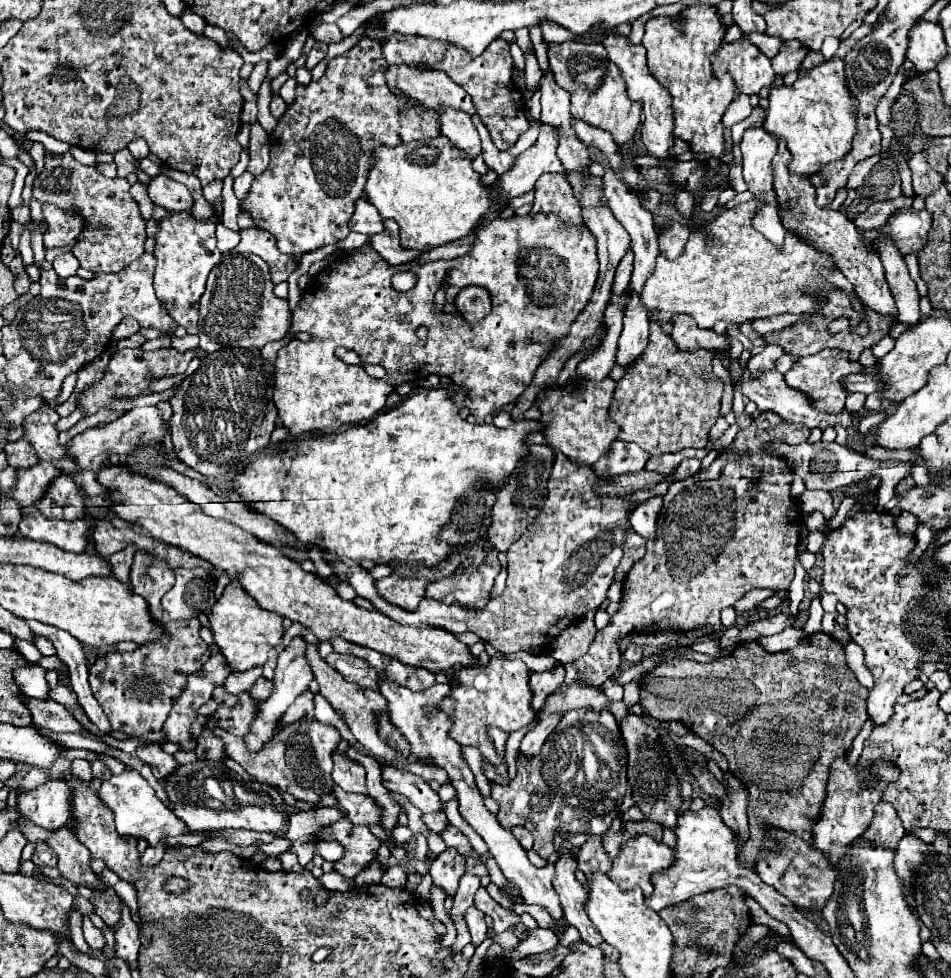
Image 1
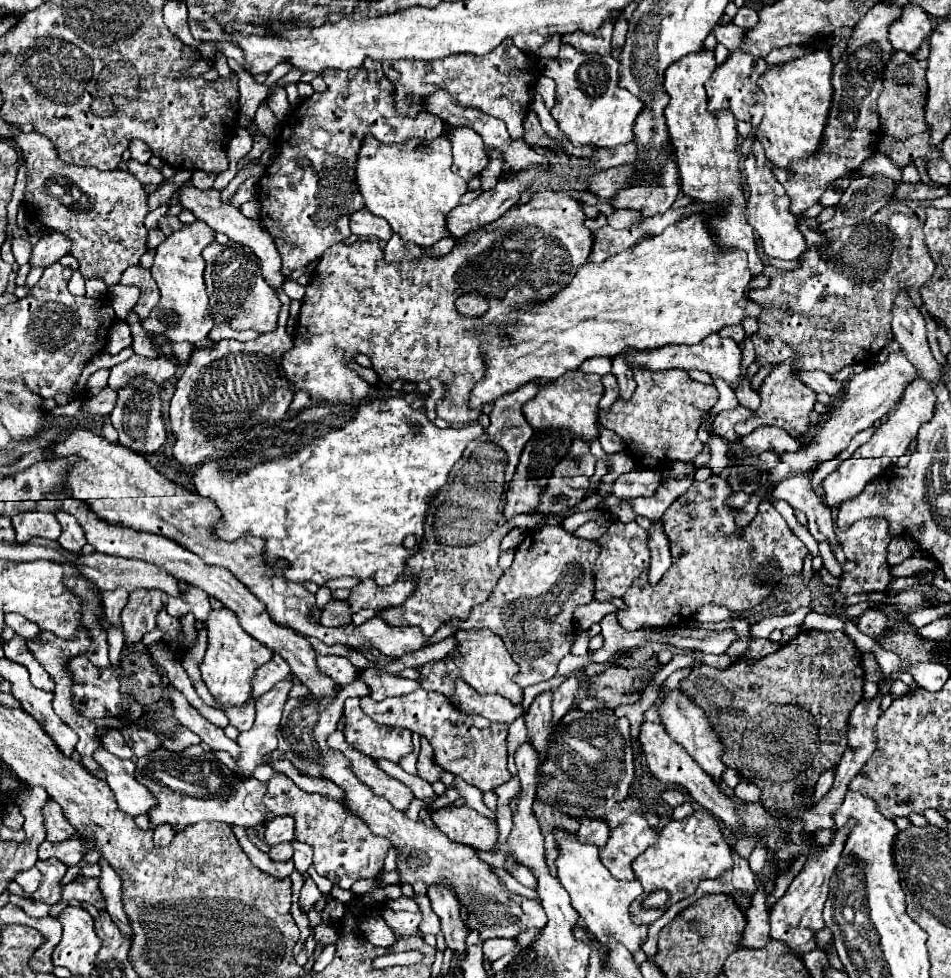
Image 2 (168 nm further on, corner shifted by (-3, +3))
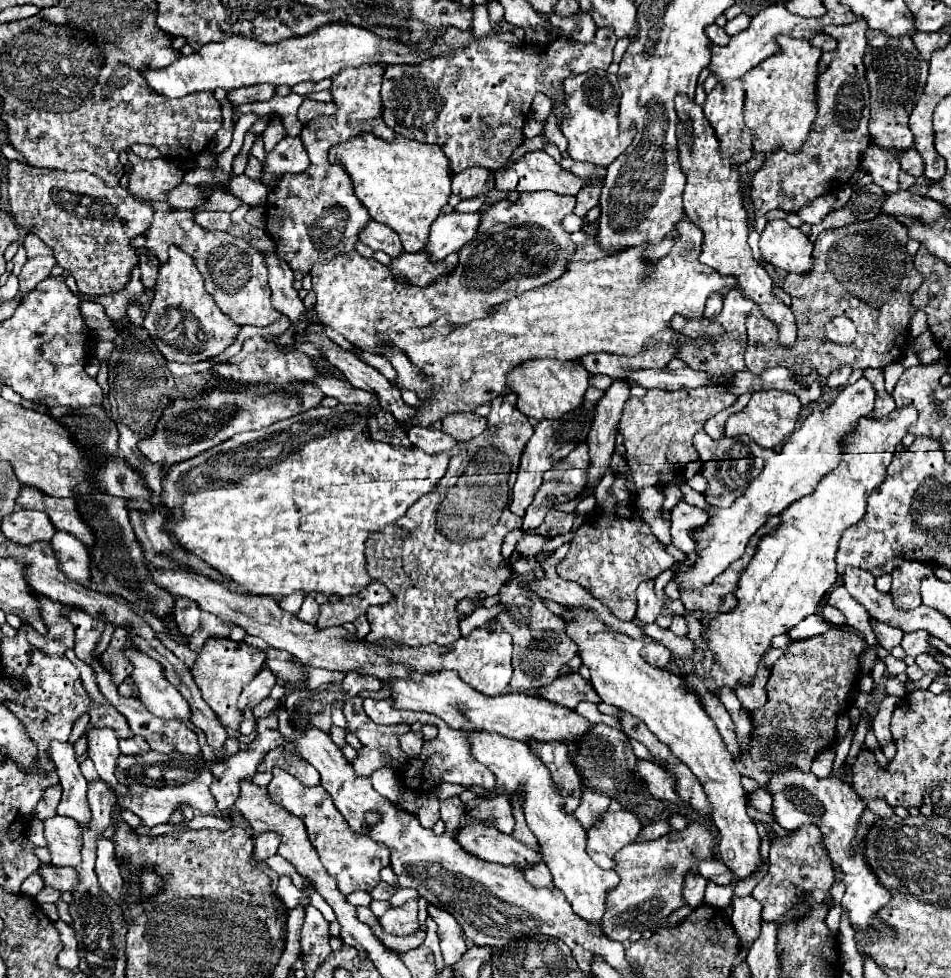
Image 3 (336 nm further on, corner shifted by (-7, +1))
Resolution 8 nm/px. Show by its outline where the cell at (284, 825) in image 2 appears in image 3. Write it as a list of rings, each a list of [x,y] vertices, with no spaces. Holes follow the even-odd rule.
[[[261,833],[255,839],[255,857],[257,859],[267,859],[277,853],[277,847],[281,843],[279,833]]]

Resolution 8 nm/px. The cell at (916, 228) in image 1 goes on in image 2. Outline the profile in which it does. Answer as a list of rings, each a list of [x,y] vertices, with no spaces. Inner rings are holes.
[[[887,203],[873,217],[853,227],[825,231],[825,237],[829,239],[831,245],[829,249],[825,247],[825,251],[813,251],[813,247],[809,247],[801,257],[801,265],[797,269],[775,275],[767,289],[749,291],[749,299],[765,307],[765,311],[757,317],[759,329],[751,337],[755,347],[755,363],[759,367],[777,365],[795,357],[793,361],[795,369],[803,371],[819,369],[829,375],[837,373],[847,365],[863,363],[865,359],[875,357],[885,347],[885,343],[893,339],[891,309],[895,297],[901,291],[907,291],[913,305],[921,307],[919,287],[925,281],[929,281],[929,277],[935,271],[935,263],[925,247],[921,223],[907,205]]]

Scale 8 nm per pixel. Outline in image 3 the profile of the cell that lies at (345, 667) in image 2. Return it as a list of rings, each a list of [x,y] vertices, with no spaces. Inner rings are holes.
[[[307,669],[307,687],[309,689],[317,689],[319,685],[325,683],[335,683],[335,681],[343,681],[345,673],[343,671],[327,671],[327,669]]]

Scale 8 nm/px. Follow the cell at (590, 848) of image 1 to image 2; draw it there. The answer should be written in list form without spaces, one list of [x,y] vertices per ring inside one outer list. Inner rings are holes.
[[[581,819],[577,837],[583,843],[593,843],[597,847],[603,847],[609,837],[609,825],[605,819]]]

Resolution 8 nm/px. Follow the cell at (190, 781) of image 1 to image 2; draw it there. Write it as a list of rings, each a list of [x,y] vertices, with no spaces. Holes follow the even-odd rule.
[[[199,745],[185,747],[183,751],[159,747],[157,751],[139,757],[135,767],[137,781],[143,783],[143,787],[147,787],[157,799],[157,807],[149,811],[149,821],[153,827],[173,823],[175,831],[181,831],[183,827],[199,821],[221,821],[241,827],[255,827],[267,819],[267,809],[263,807],[265,787],[255,785],[259,783],[255,779],[235,779],[213,751],[205,751]]]

